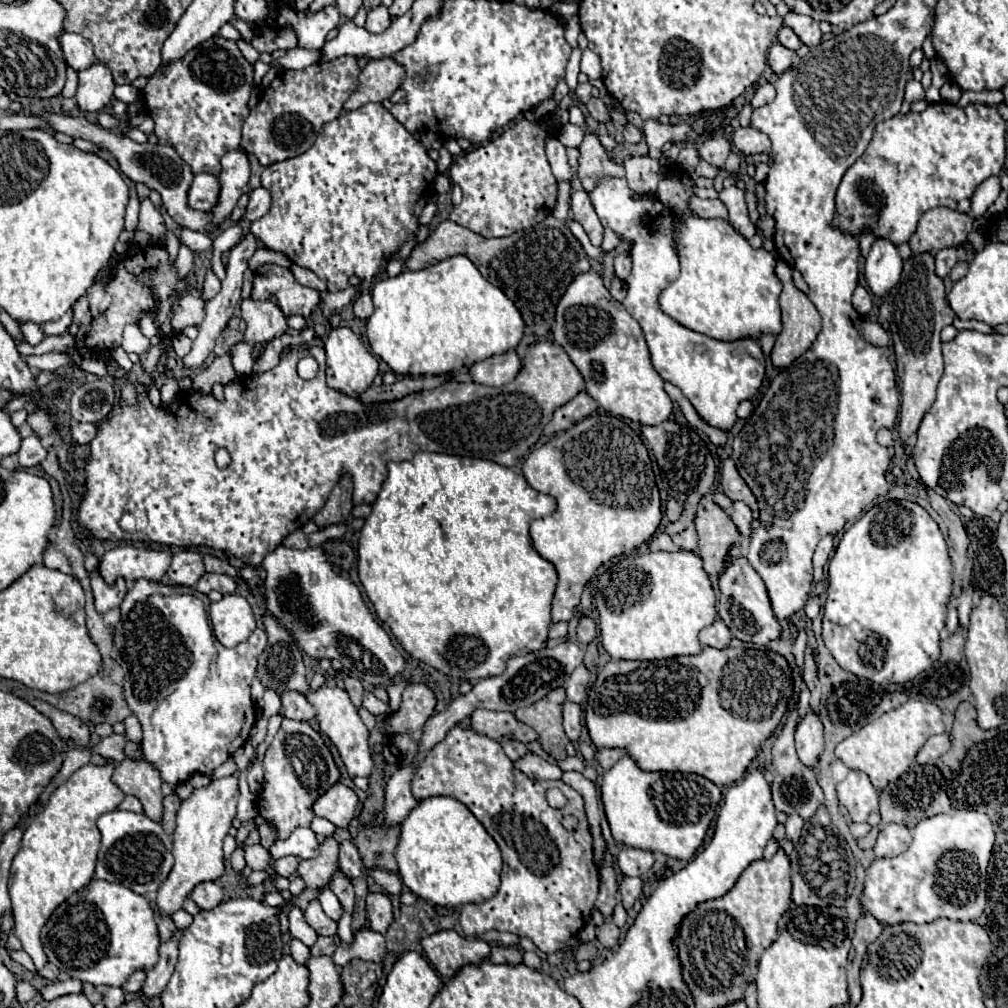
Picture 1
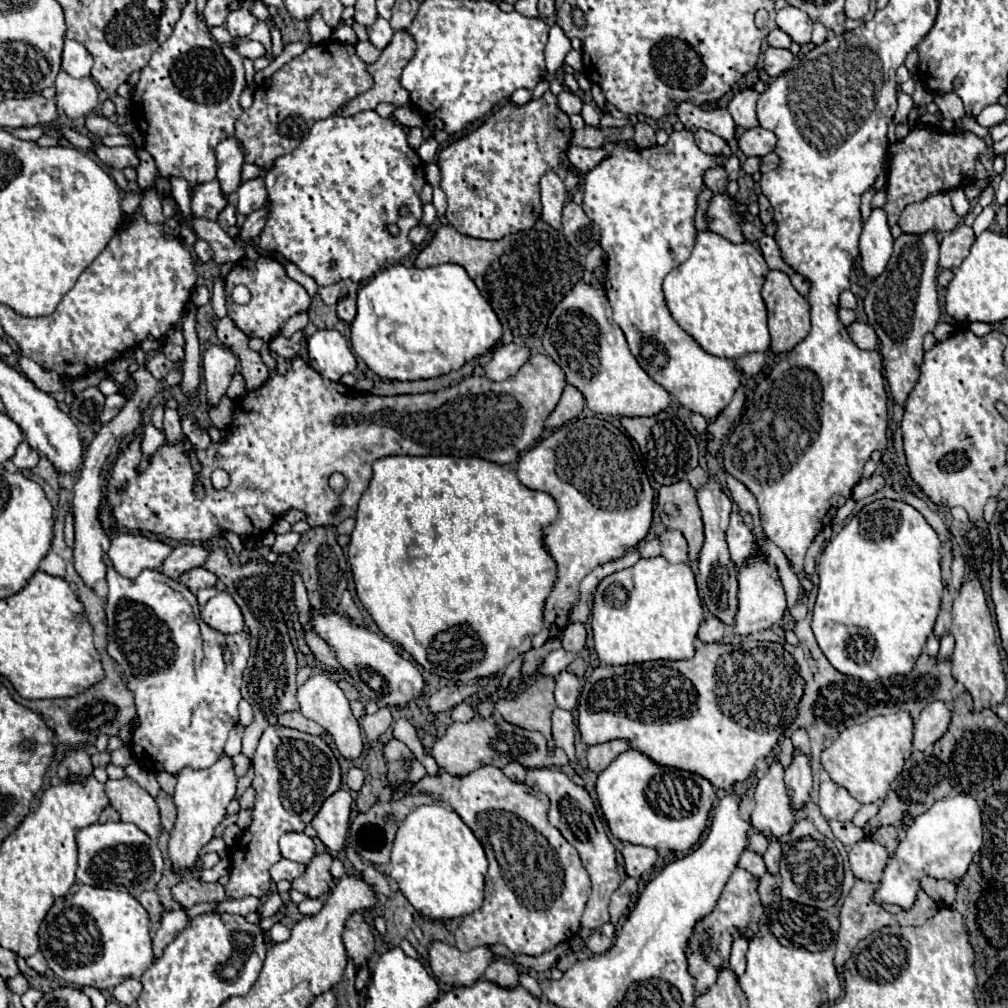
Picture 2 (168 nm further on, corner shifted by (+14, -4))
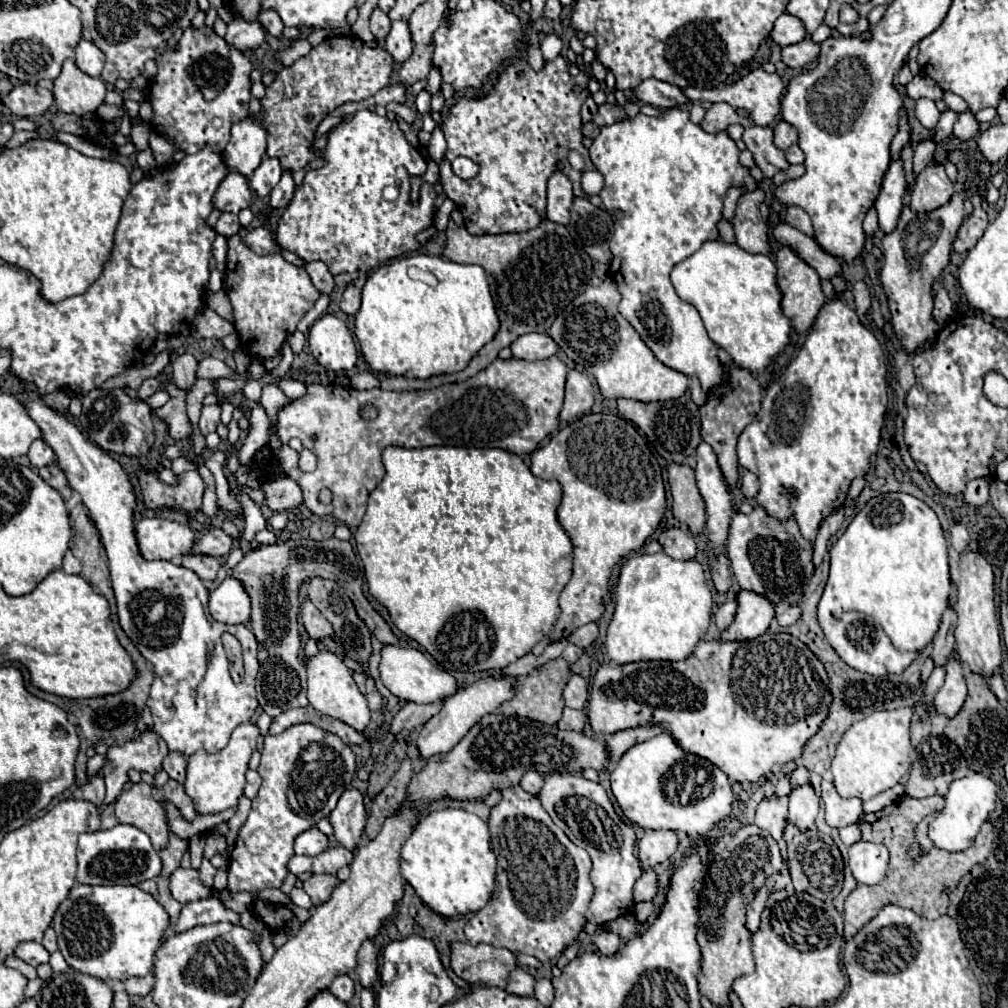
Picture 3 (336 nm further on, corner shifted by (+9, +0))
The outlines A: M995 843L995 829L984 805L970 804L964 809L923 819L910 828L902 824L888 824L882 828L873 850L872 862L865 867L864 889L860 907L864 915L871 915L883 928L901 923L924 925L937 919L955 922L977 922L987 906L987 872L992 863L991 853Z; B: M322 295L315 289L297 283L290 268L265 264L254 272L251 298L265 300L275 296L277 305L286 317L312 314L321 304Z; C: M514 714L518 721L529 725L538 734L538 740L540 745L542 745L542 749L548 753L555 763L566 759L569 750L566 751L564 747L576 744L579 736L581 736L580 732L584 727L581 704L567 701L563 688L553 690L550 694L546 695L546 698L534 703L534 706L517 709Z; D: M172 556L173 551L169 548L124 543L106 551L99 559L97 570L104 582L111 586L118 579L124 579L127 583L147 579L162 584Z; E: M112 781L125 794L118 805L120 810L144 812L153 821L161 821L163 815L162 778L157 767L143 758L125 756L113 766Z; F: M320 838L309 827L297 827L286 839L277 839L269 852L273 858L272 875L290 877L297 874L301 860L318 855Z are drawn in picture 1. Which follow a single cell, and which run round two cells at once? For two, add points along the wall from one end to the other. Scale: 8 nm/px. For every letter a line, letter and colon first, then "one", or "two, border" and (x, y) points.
A: two, border (912, 831), (911, 842), (901, 852), (895, 855), (872, 857)
B: one
C: two, border (566, 699), (562, 703), (562, 726), (570, 743)
D: one
E: two, border (125, 796), (128, 794), (135, 796), (143, 811)
F: two, border (301, 859), (289, 854), (273, 860)

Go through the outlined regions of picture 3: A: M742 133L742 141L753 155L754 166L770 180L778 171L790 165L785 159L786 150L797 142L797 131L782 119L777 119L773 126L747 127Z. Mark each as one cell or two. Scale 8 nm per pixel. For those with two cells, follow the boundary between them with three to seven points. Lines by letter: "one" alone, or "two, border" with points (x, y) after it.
A: two, border (772, 126), (772, 142), (784, 152)

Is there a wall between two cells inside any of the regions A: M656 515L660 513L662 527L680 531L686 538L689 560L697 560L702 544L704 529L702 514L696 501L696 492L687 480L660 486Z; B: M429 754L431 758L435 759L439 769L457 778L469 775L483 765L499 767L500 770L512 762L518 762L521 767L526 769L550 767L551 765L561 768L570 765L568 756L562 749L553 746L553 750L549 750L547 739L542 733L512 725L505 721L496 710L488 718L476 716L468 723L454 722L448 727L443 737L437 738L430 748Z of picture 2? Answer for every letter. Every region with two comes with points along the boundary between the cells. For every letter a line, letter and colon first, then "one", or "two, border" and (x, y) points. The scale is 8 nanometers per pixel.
A: one
B: one

